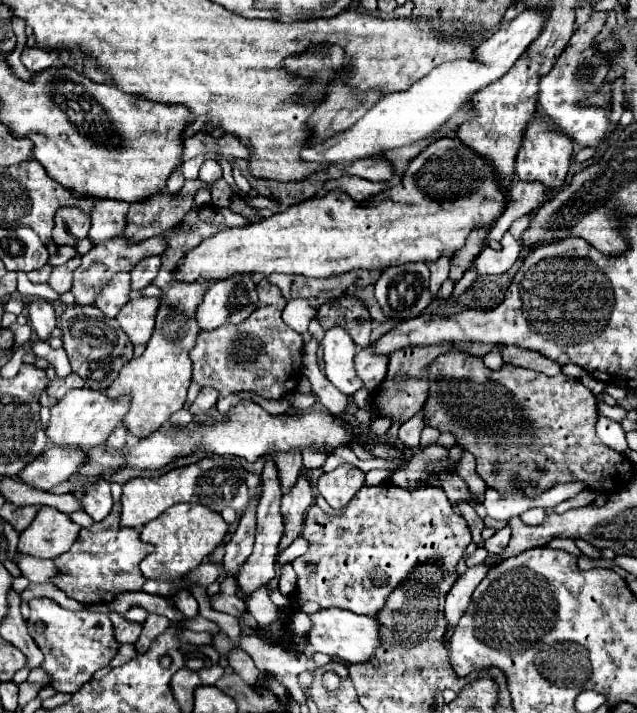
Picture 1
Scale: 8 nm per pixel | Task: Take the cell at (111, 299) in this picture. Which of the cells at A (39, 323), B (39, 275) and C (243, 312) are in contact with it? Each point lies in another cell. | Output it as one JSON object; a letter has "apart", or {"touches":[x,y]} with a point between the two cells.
{"A":"apart","B":"apart","C":"apart"}

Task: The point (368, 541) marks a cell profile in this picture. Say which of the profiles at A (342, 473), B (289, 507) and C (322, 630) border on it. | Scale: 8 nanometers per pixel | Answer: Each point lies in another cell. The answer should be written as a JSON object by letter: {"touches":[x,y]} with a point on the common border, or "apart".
{"A":{"touches":[352,499]},"B":{"touches":[305,518]},"C":{"touches":[348,610]}}

